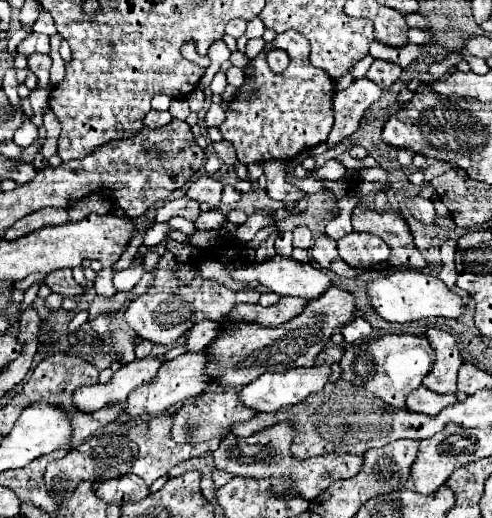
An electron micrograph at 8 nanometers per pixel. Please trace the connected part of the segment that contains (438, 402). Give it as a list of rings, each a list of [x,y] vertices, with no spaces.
[[[416,388],[414,392],[410,392],[410,396],[406,396],[406,408],[412,412],[422,412],[428,416],[436,416],[442,408],[454,404],[458,398],[452,394],[436,394],[428,388]]]

